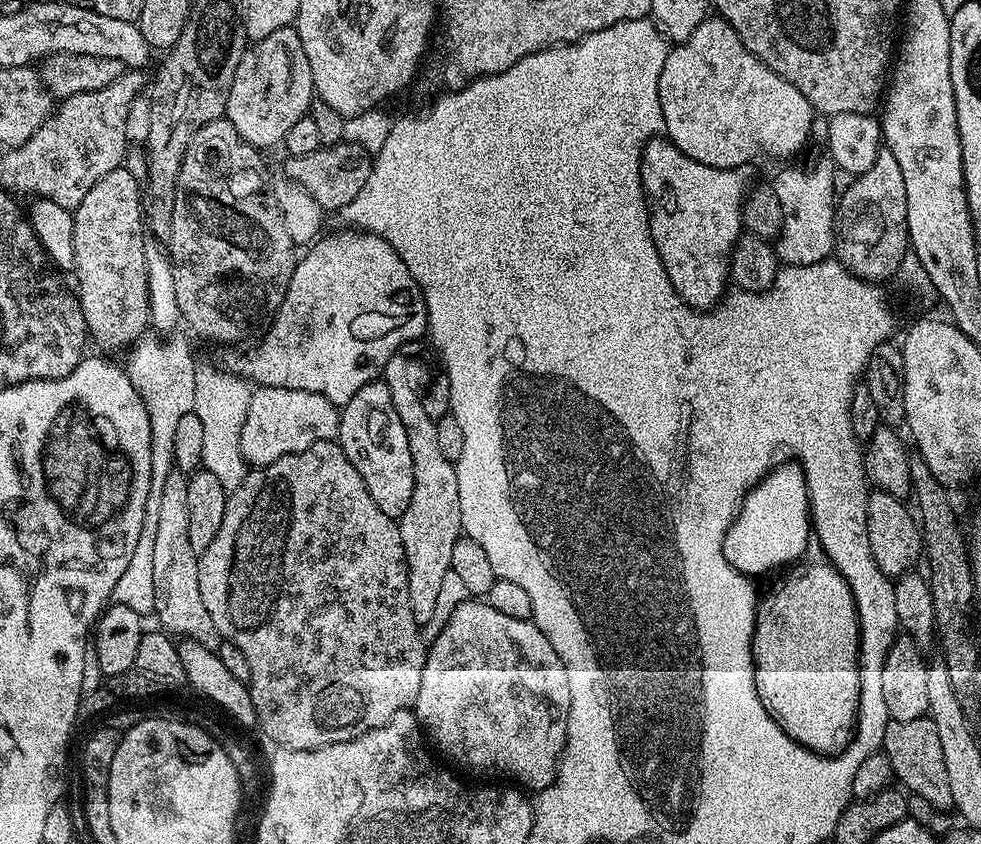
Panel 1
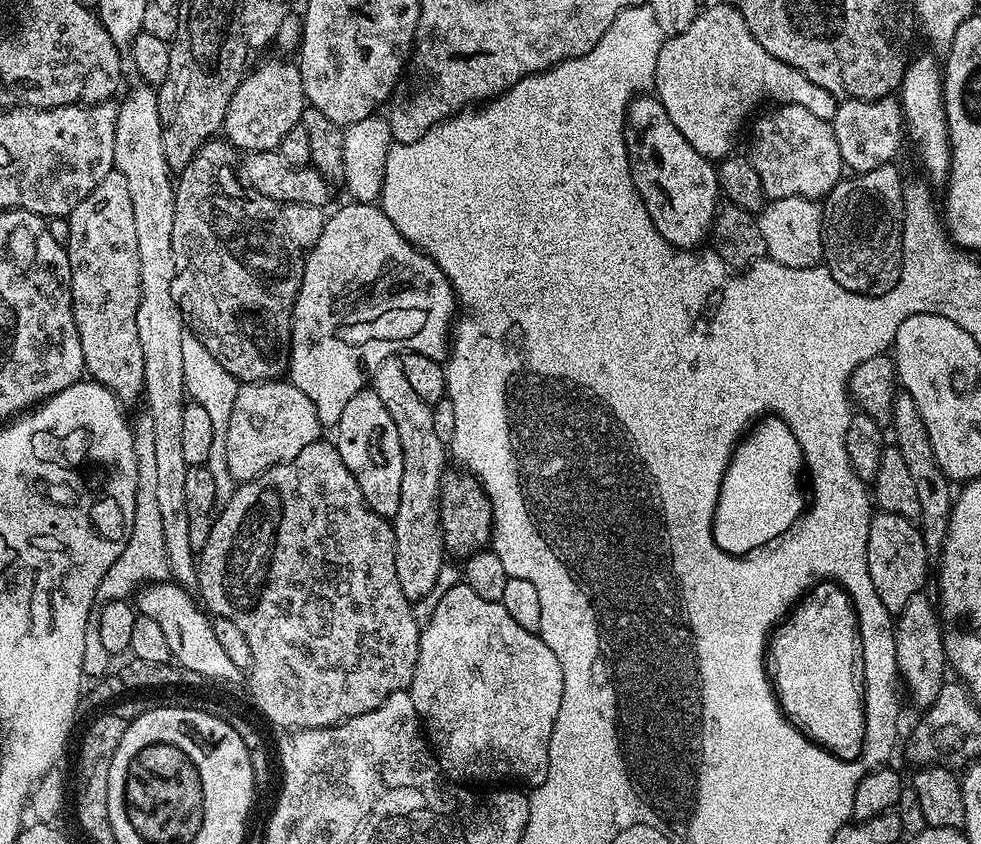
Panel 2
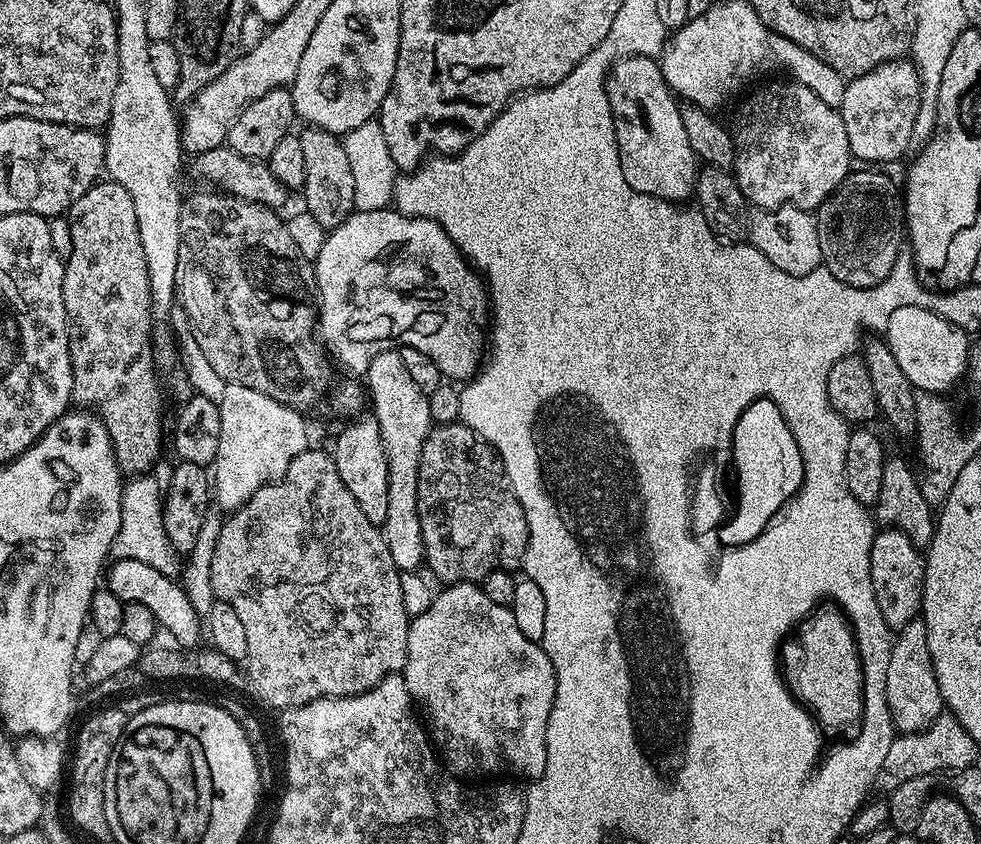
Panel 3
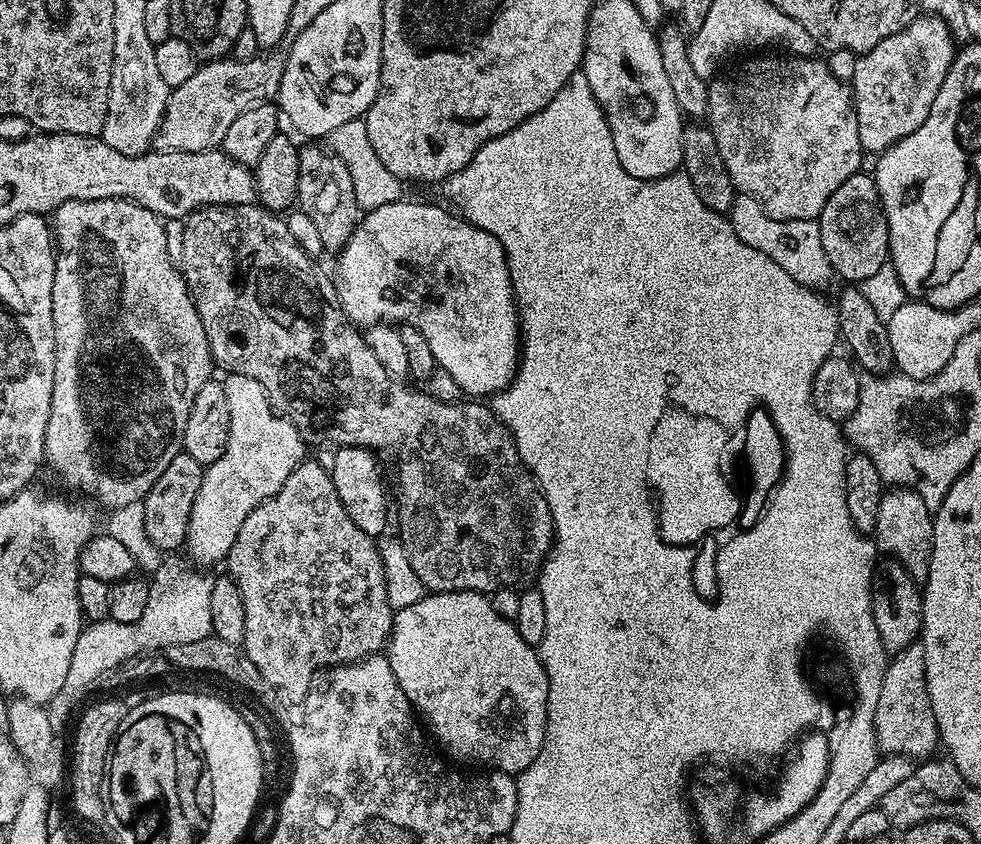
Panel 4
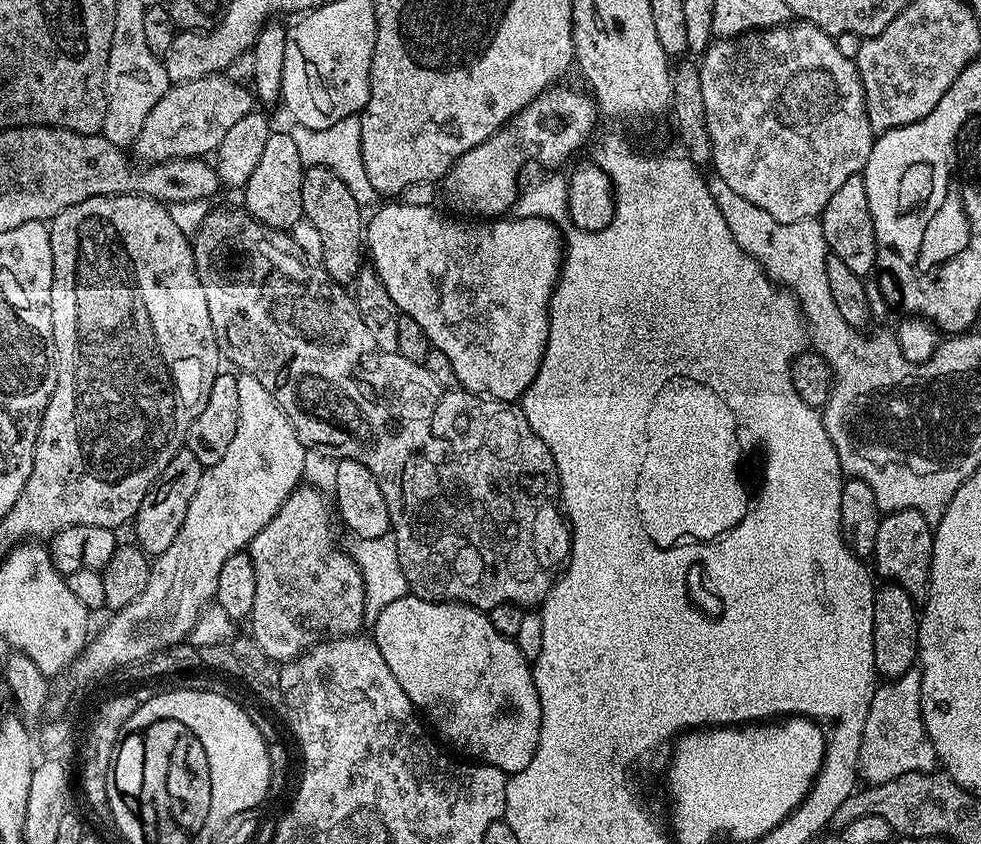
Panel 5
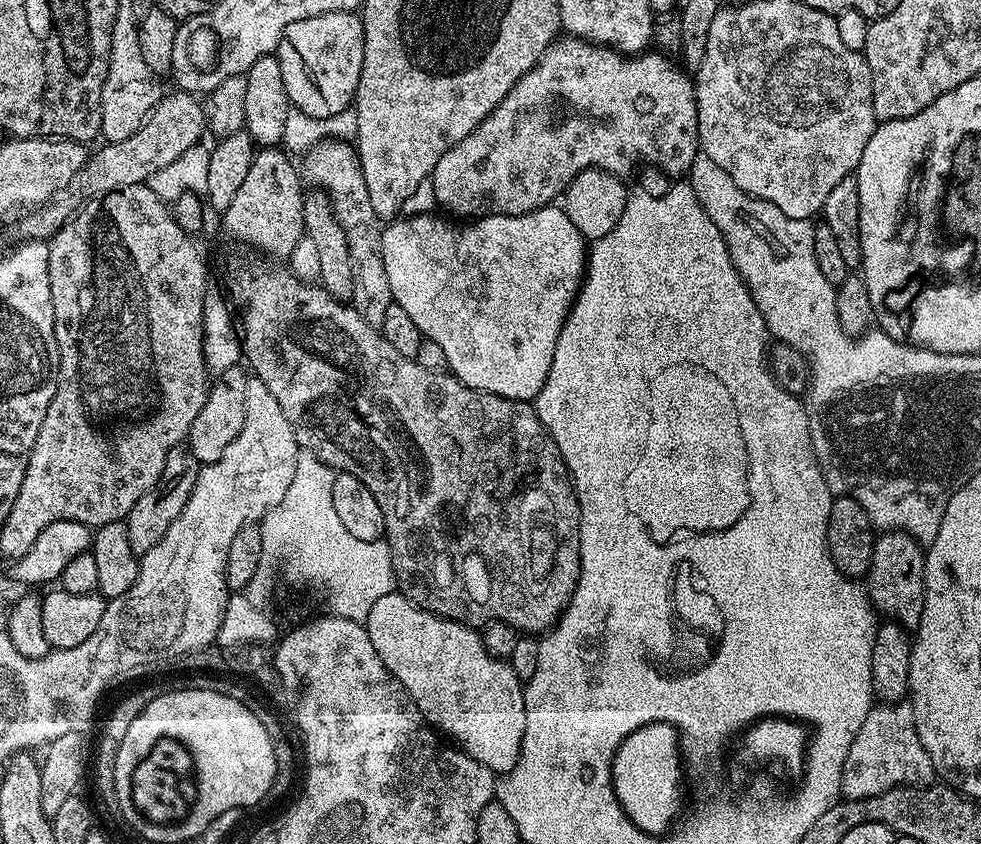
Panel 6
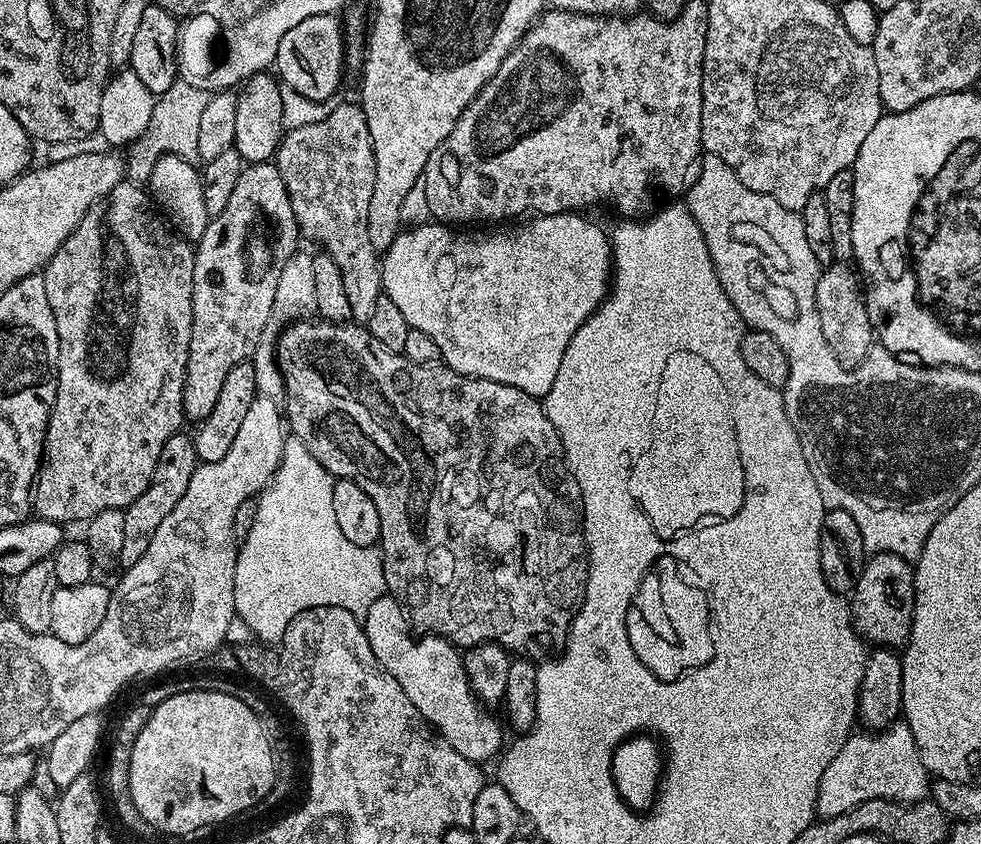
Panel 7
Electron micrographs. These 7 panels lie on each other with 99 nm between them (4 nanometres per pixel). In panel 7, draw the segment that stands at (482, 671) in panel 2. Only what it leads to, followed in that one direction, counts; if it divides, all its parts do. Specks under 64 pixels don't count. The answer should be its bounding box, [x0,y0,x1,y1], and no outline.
[362,594,506,762]

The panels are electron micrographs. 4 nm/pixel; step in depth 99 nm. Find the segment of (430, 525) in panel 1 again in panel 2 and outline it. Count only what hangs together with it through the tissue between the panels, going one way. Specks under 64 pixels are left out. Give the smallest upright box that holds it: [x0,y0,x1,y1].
[370,358,446,602]

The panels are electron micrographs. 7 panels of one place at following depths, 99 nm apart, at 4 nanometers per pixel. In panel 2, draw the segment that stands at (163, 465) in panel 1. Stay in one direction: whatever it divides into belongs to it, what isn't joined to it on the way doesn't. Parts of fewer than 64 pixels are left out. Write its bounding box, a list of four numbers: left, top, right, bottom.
[95,412,171,604]

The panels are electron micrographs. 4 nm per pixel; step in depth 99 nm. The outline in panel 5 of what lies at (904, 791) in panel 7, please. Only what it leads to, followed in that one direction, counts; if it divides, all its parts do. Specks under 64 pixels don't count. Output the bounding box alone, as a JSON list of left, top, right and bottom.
[858,666,937,785]

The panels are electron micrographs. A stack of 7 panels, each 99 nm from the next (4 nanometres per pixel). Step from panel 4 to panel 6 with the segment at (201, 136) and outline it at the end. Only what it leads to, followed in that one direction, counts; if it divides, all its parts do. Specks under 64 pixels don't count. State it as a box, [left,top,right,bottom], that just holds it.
[82,90,206,194]

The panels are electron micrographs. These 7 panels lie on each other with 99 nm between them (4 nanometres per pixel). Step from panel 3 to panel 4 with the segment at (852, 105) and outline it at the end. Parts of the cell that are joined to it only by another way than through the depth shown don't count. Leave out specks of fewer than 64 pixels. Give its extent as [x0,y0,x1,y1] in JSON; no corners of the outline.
[850,14,956,153]

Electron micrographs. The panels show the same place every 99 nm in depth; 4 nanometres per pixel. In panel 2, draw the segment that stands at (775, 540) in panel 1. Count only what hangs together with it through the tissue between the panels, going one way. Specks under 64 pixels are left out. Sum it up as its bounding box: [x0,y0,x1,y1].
[712,414,806,556]

